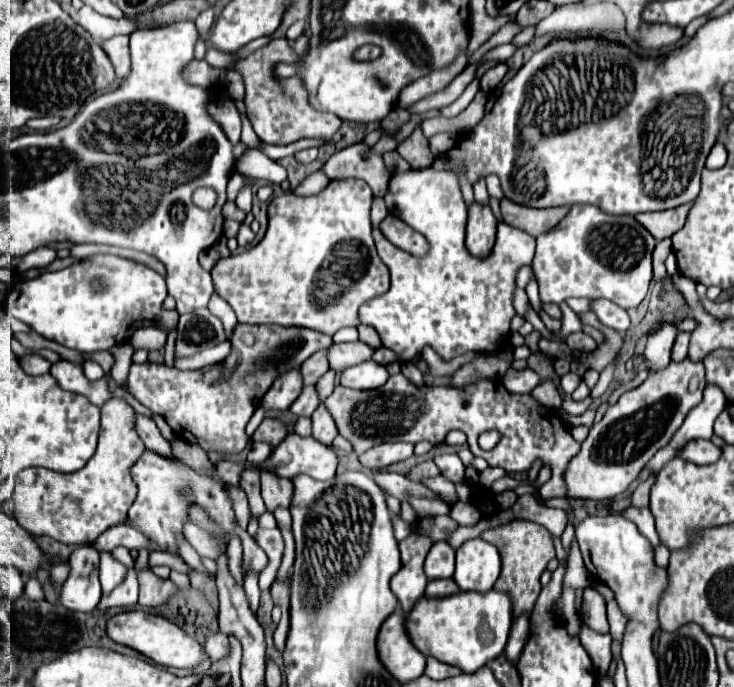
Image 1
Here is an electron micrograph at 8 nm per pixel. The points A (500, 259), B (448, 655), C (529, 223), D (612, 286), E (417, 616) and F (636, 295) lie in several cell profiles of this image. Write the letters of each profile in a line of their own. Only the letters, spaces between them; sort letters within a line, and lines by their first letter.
A
B E
C
D F

